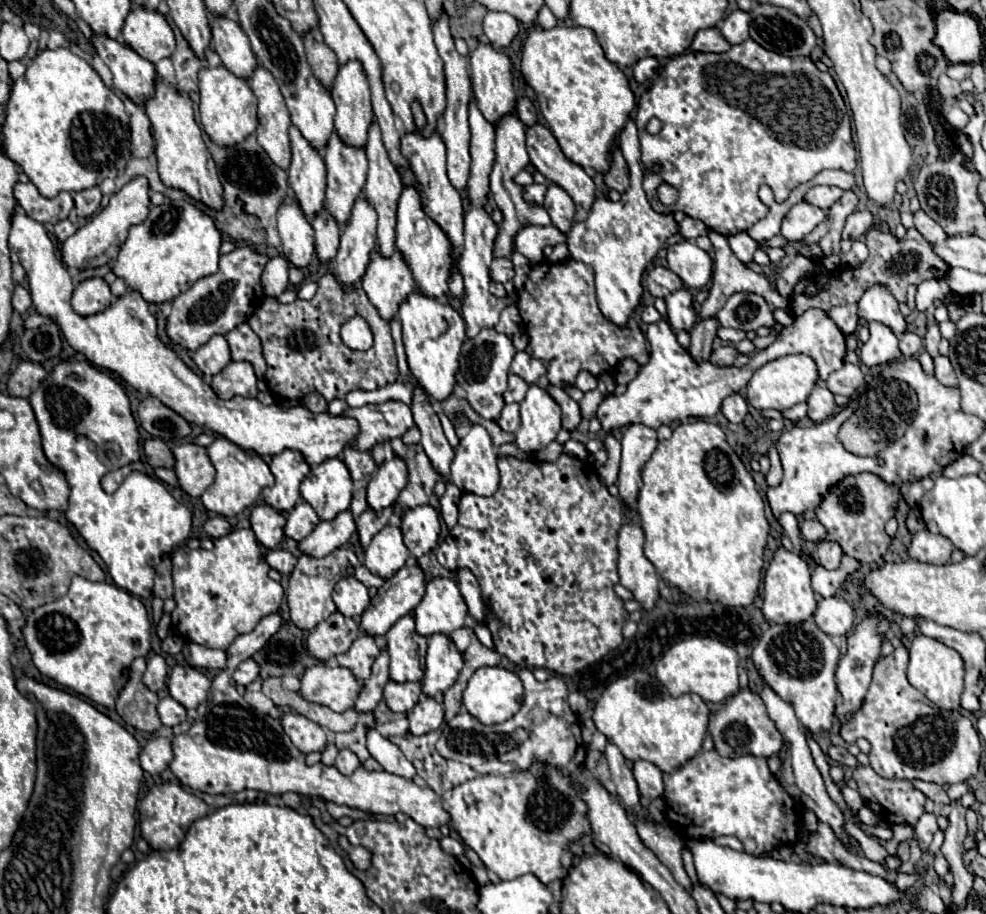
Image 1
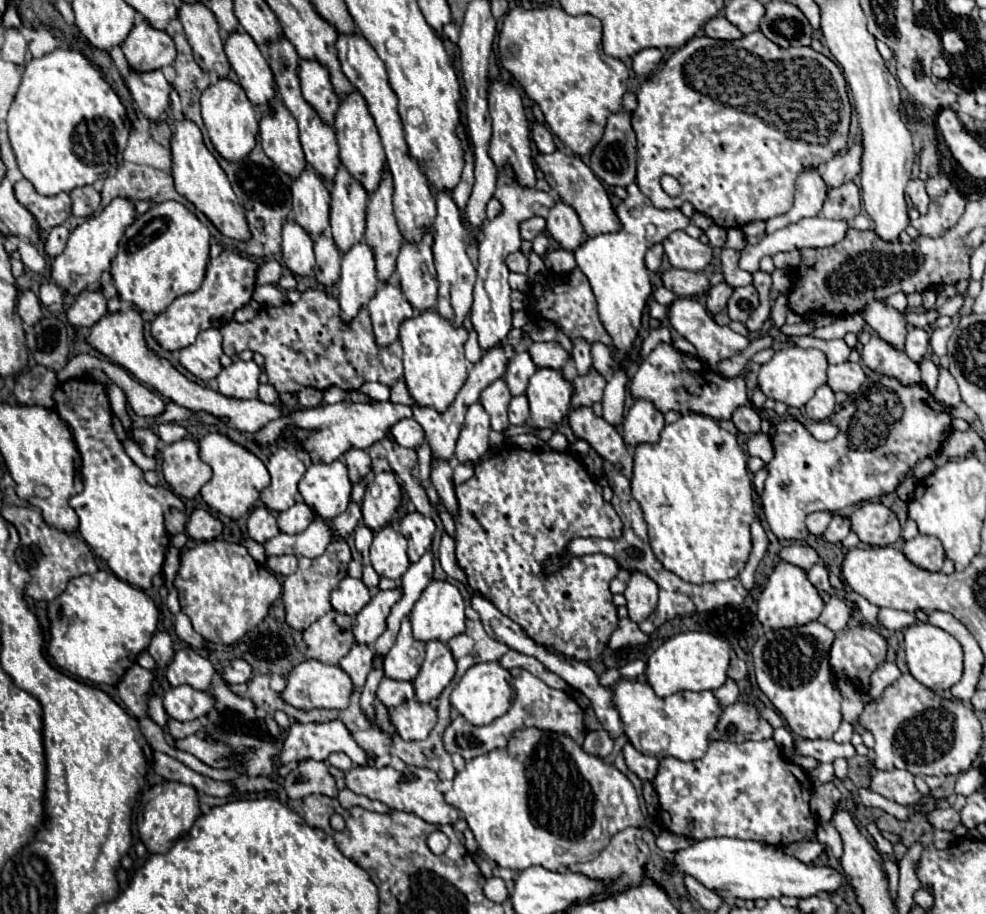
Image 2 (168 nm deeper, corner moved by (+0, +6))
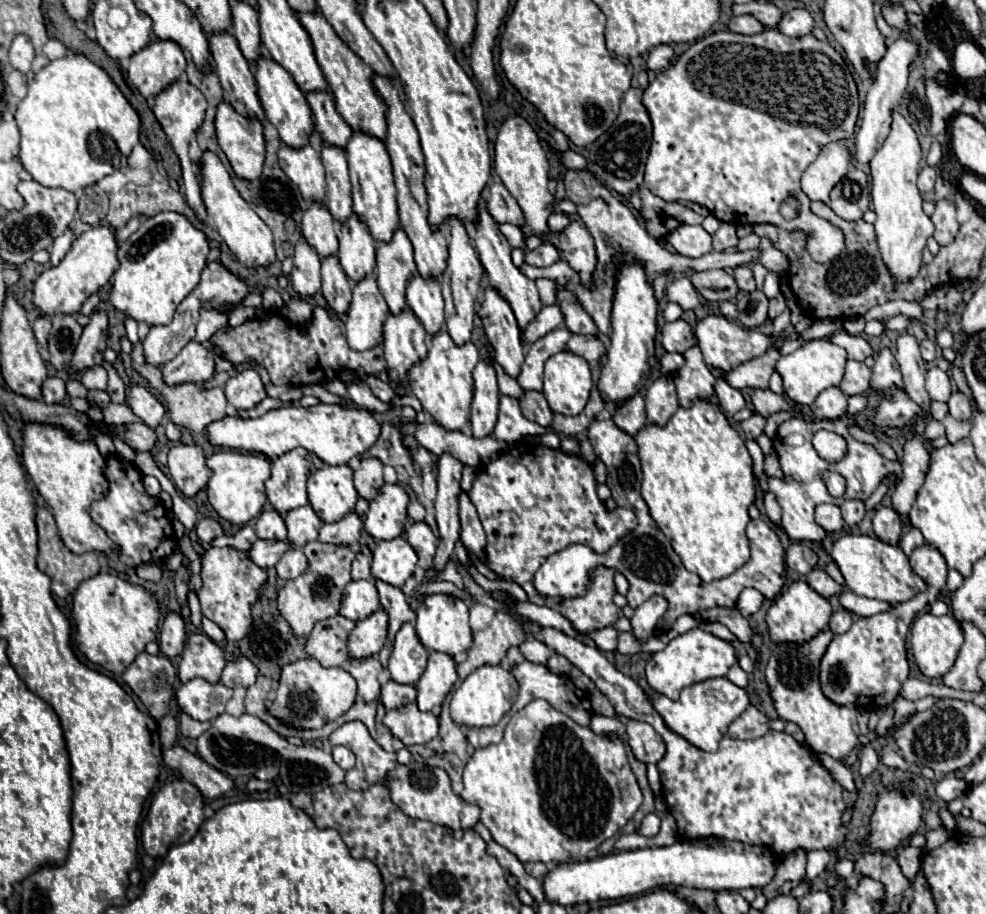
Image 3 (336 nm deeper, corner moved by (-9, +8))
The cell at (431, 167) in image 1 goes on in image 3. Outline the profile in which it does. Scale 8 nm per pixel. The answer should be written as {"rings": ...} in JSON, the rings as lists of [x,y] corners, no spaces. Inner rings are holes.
{"rings":[[[452,216],[450,224],[450,242],[448,242],[448,260],[446,270],[442,274],[442,296],[446,300],[446,326],[456,344],[466,344],[470,340],[476,316],[476,302],[480,298],[480,284],[484,278],[484,268],[478,260],[476,250],[470,244],[470,236],[460,218]]]}

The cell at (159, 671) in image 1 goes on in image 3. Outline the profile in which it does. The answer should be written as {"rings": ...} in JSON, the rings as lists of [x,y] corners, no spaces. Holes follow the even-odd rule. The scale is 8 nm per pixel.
{"rings":[[[168,614],[162,630],[160,630],[160,652],[168,658],[176,658],[186,642],[186,634],[184,634],[184,622],[178,614]]]}

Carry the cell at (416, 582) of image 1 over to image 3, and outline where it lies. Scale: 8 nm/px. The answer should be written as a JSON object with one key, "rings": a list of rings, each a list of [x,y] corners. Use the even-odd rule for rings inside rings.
{"rings":[[[378,608],[368,618],[356,622],[354,632],[350,632],[348,640],[350,658],[376,656],[386,642],[386,634],[388,634],[388,614],[384,608]]]}

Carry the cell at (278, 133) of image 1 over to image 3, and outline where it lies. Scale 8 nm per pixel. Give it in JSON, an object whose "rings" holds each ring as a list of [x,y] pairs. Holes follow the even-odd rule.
{"rings":[[[282,144],[276,156],[280,168],[286,172],[286,176],[290,176],[290,180],[294,180],[304,200],[324,200],[326,180],[320,152],[316,152],[310,144],[304,144],[300,148]]]}

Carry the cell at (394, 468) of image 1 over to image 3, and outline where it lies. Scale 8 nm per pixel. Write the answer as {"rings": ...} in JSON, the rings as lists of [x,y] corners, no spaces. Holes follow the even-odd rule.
{"rings":[[[384,484],[380,494],[370,502],[364,530],[376,540],[392,540],[402,534],[406,522],[408,494],[400,484]]]}

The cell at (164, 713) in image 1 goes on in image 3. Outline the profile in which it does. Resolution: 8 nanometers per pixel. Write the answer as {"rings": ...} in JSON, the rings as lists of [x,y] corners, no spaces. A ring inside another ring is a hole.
{"rings":[[[194,678],[176,690],[178,706],[194,720],[214,720],[224,712],[226,702],[232,698],[232,690],[222,682],[210,684],[202,678]]]}

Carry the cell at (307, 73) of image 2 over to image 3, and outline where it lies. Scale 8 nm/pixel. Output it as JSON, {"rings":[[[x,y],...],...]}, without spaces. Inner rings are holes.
{"rings":[[[306,92],[306,100],[312,108],[314,124],[322,140],[344,148],[352,136],[352,128],[338,114],[332,92]]]}

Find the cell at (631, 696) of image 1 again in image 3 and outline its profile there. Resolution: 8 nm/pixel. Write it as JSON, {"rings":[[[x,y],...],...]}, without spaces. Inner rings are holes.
{"rings":[[[710,678],[684,688],[676,702],[666,696],[658,696],[658,698],[652,698],[652,704],[654,704],[654,710],[662,716],[664,724],[674,734],[682,736],[692,746],[704,752],[716,752],[720,738],[726,736],[728,732],[730,722],[746,710],[750,700],[746,696],[746,690],[734,686],[728,678]]]}

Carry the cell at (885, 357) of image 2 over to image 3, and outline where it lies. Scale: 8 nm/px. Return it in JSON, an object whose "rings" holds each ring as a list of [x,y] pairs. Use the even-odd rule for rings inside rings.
{"rings":[[[882,348],[878,358],[876,358],[876,364],[872,368],[874,376],[872,376],[872,390],[886,390],[890,386],[898,386],[902,388],[904,386],[904,380],[902,380],[902,374],[898,370],[898,364],[892,356],[892,352],[888,348]]]}

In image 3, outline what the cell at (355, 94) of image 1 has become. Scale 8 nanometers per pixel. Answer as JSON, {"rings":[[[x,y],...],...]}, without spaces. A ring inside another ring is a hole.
{"rings":[[[354,130],[346,146],[346,154],[348,154],[348,168],[352,180],[354,212],[364,220],[364,224],[370,228],[370,234],[378,242],[390,240],[394,228],[398,226],[398,208],[396,208],[396,186],[392,178],[392,164],[384,142],[362,130]]]}

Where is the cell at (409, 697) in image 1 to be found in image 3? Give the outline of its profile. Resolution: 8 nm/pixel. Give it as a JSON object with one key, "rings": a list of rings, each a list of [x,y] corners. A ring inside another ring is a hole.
{"rings":[[[388,680],[382,686],[380,702],[386,706],[386,710],[400,708],[400,706],[414,702],[414,700],[416,700],[416,686],[412,686],[412,684],[398,684],[394,680]]]}

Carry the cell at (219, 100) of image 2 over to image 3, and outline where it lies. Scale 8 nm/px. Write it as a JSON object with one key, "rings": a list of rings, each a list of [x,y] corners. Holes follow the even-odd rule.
{"rings":[[[220,102],[216,110],[216,136],[220,148],[228,156],[230,166],[238,178],[254,180],[260,176],[264,164],[264,136],[262,136],[262,122],[258,118],[242,116],[228,102]]]}

